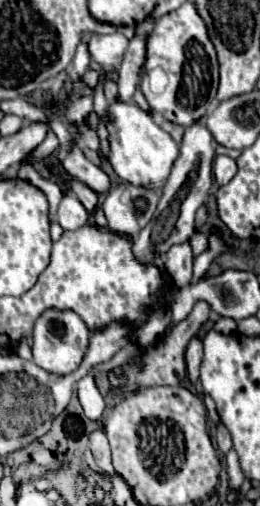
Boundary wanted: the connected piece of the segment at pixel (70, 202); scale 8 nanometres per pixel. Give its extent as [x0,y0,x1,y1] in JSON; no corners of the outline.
[58,195,88,231]

